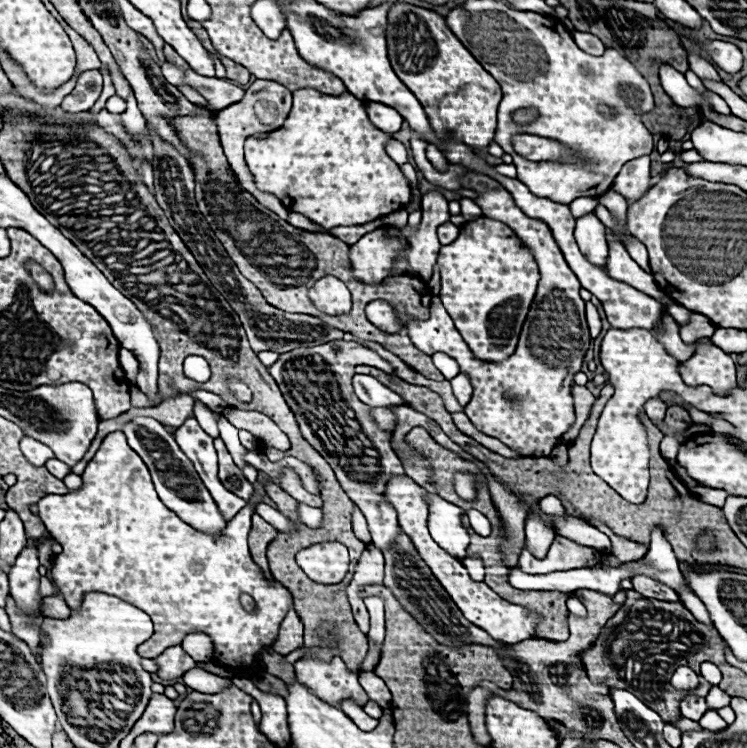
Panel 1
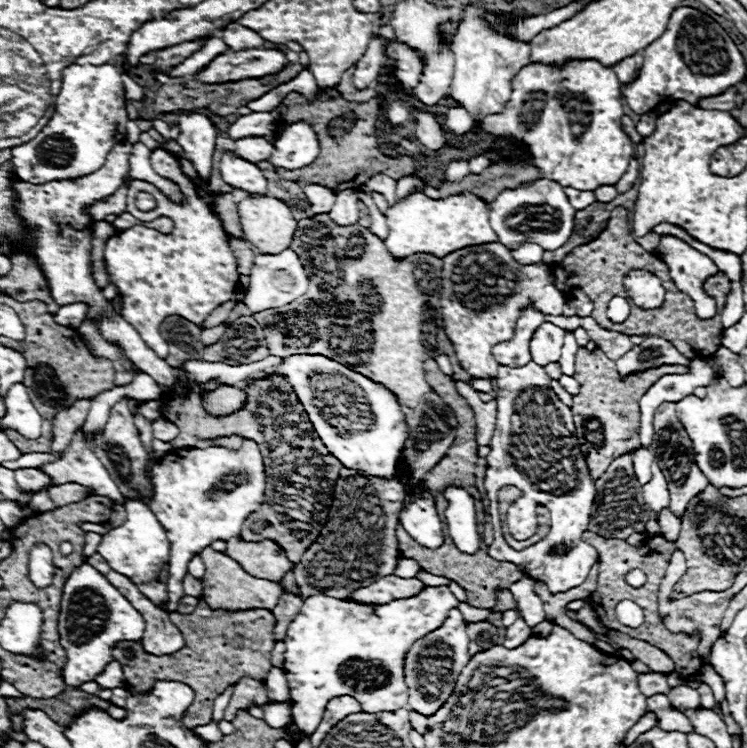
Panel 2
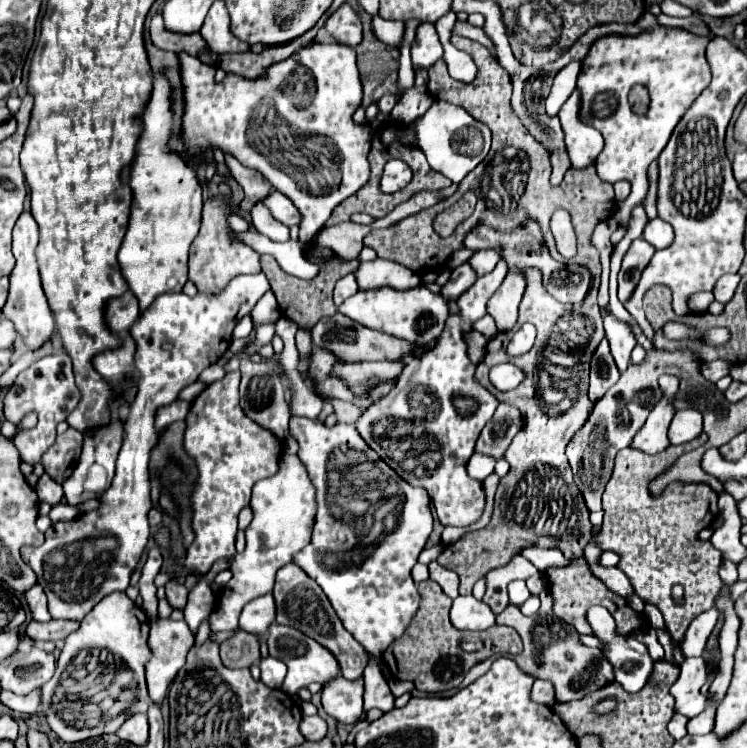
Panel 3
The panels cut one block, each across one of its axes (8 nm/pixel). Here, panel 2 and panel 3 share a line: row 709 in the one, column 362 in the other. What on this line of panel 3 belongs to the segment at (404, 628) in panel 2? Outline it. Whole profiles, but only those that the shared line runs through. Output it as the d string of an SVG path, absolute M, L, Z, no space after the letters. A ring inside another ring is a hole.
M460 264L458 268L452 270L448 282L442 286L442 290L438 294L430 292L424 286L418 286L414 290L392 290L392 288L380 288L380 290L368 290L368 292L358 292L354 296L350 296L348 300L342 302L342 306L338 306L340 314L346 314L348 318L352 318L354 322L396 336L400 340L406 340L412 344L412 354L420 356L424 354L426 346L436 340L442 334L446 316L450 312L448 304L452 300L456 300L462 292L466 292L474 280L476 280L476 272L470 268L470 264ZM402 360L394 362L340 362L334 364L334 378L340 378L358 400L370 396L378 384L394 380L404 368Z

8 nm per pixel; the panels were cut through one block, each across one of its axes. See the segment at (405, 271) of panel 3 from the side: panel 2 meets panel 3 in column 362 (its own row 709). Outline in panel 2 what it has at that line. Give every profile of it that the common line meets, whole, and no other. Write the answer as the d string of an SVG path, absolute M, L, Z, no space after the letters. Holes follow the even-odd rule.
M266 702L262 710L262 720L272 728L284 728L290 722L290 702Z

